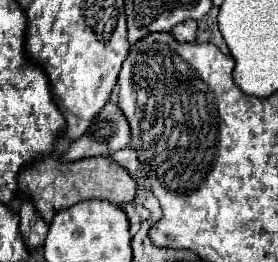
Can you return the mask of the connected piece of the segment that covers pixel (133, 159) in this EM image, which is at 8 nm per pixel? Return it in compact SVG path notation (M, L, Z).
M125 147L125 149L117 151L117 153L111 153L111 159L113 159L115 163L119 163L121 167L125 167L125 169L131 173L131 177L135 177L135 173L137 173L137 169L139 169L139 159L137 159L135 149Z

